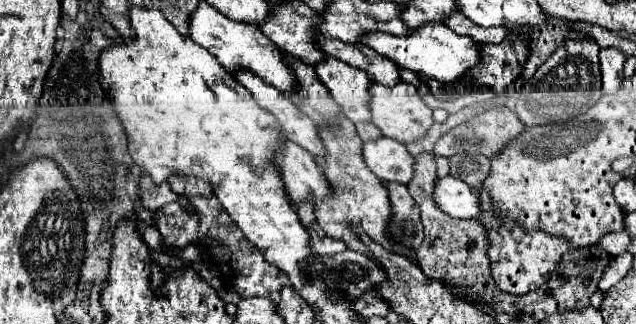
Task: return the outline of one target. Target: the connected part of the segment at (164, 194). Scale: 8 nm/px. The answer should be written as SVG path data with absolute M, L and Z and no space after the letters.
M143 175L141 177L141 203L151 209L151 211L159 211L163 205L171 203L171 201L177 201L187 213L193 213L193 205L187 201L185 195L179 195L179 193L173 193L169 185L157 185L149 175Z

